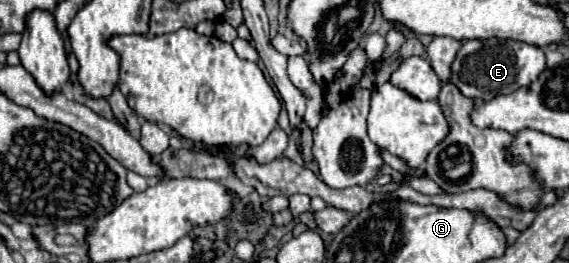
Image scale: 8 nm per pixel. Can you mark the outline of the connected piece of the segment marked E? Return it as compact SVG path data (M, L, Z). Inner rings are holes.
M466 40L452 64L452 80L464 96L482 98L484 102L512 94L514 90L528 86L546 68L546 56L538 46L516 40Z

